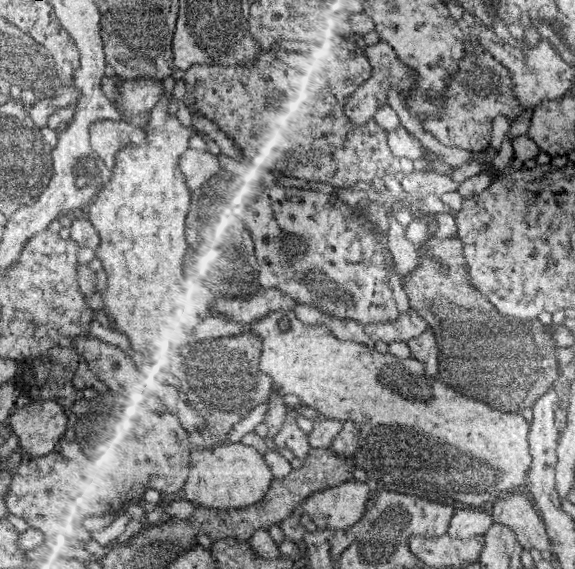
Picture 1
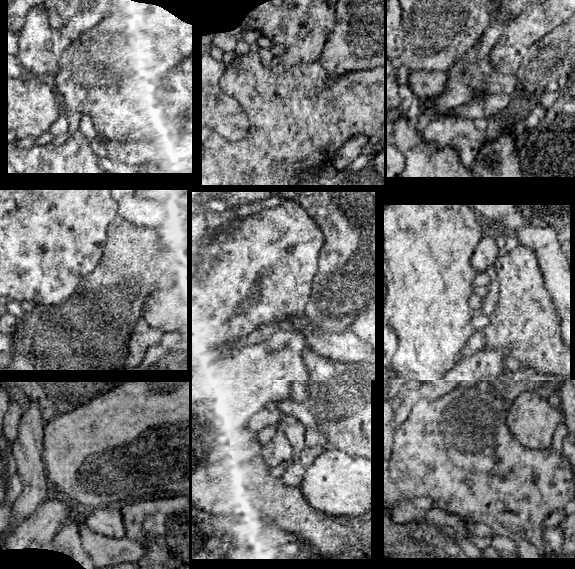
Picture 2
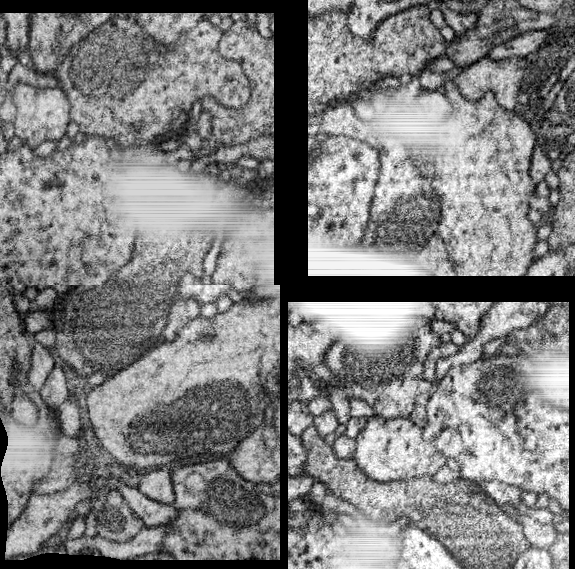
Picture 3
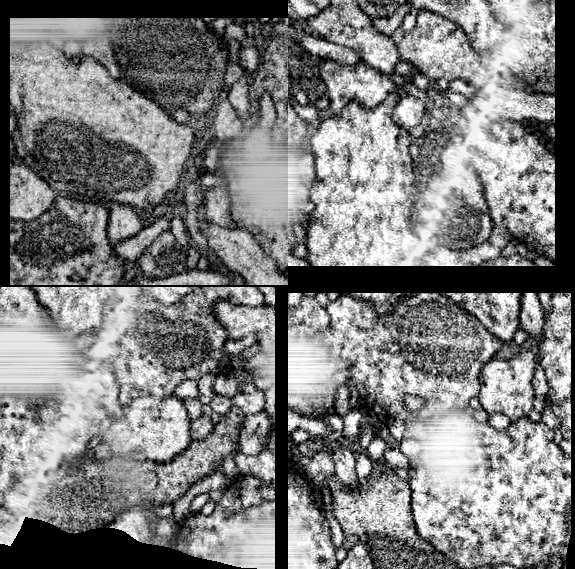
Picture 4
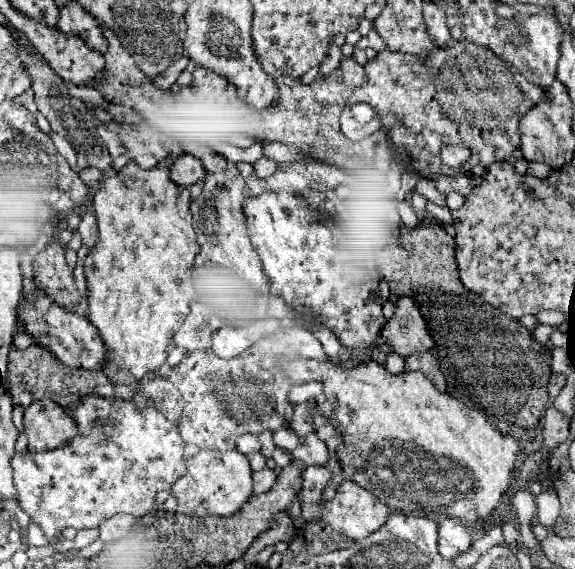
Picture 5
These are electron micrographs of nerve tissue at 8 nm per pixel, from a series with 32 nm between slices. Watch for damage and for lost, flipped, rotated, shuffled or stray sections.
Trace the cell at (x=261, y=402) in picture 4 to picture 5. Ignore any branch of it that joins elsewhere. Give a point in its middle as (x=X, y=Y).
(x=312, y=451)

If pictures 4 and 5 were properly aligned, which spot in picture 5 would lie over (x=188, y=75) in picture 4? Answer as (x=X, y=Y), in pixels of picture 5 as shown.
(x=514, y=385)

